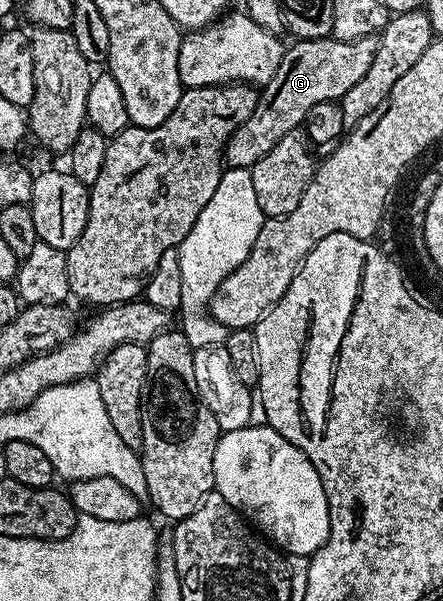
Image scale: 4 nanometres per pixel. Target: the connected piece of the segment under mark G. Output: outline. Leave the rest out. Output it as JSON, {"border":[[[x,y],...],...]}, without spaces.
{"border":[[[368,35],[359,41],[339,41],[332,37],[309,38],[313,39],[301,39],[294,47],[286,46],[285,56],[279,69],[271,77],[271,81],[260,88],[255,113],[251,113],[251,117],[247,117],[247,121],[239,125],[239,129],[235,129],[235,133],[227,141],[224,162],[229,167],[251,169],[267,153],[271,153],[271,149],[275,149],[275,145],[279,145],[283,137],[294,134],[304,124],[309,111],[315,109],[315,105],[340,101],[347,93],[347,89],[351,89],[351,85],[355,85],[363,77],[363,73],[367,73],[367,69],[371,69],[371,61],[375,61],[379,42],[376,35]]]}

